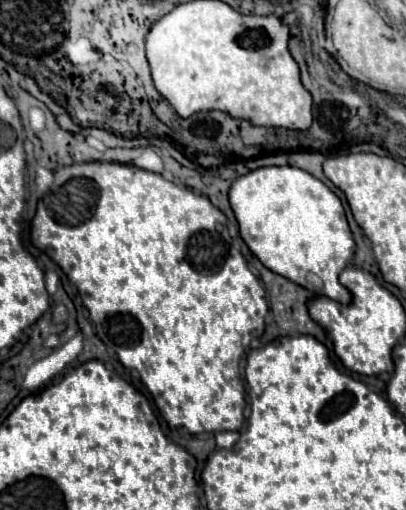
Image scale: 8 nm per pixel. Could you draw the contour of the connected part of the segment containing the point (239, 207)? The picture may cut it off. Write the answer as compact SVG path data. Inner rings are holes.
M293 166L257 168L233 182L229 190L229 202L239 222L239 230L245 244L263 262L263 266L267 266L275 274L289 278L291 282L307 288L317 296L325 296L341 304L351 304L351 294L339 282L339 274L349 264L349 260L353 260L355 240L345 218L343 202L321 180Z

